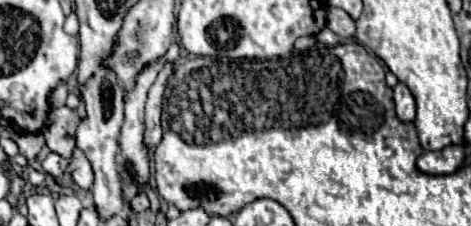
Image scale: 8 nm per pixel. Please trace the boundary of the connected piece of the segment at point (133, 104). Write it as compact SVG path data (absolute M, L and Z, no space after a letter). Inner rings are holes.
M173 44L167 54L147 64L135 78L133 88L127 94L125 104L125 124L121 128L121 156L131 164L137 182L147 182L149 178L149 152L143 148L143 108L151 84L157 80L157 74L167 62L177 60L179 46Z

